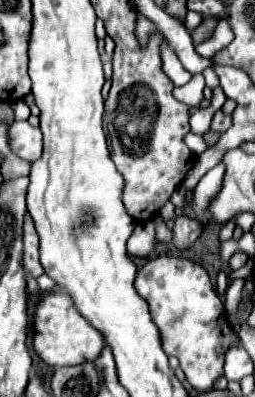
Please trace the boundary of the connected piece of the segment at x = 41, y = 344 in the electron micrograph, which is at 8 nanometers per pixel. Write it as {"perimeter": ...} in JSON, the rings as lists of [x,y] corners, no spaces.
{"perimeter":[[[64,291],[46,293],[34,305],[34,329],[32,329],[32,347],[34,353],[50,367],[60,365],[80,365],[84,361],[92,361],[100,355],[104,347],[104,337],[96,329],[92,329],[84,317],[74,307],[72,299]]]}

